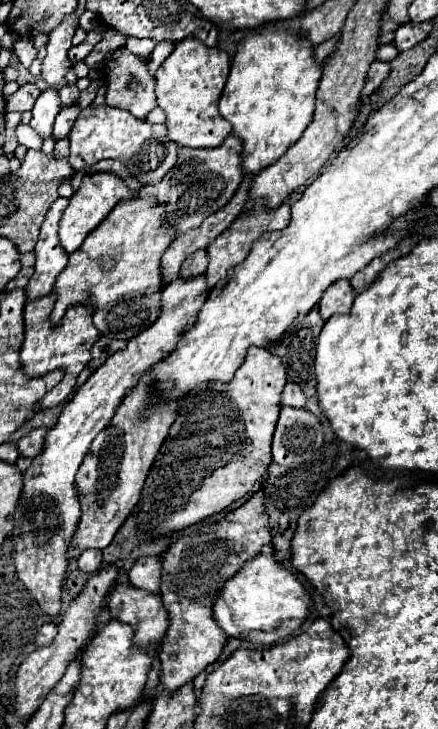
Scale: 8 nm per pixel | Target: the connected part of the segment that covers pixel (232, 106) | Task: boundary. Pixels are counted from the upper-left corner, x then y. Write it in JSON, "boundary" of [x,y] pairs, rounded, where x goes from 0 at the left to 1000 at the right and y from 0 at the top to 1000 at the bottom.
{"boundary":[[[603,38],[603,44],[562,47],[543,63],[502,134],[507,162],[530,170],[530,184],[557,195],[557,236],[589,239],[685,192],[689,181],[712,167],[735,93],[740,85],[721,85],[712,58],[699,58],[680,44]]]}

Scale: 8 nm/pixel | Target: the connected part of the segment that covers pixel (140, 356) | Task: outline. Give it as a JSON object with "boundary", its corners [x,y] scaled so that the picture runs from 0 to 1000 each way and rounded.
{"boundary":[[[466,376],[457,379],[438,379],[438,381],[402,381],[402,387],[388,387],[374,398],[370,398],[370,428],[365,436],[338,450],[329,453],[320,461],[306,461],[292,475],[274,483],[265,483],[260,488],[251,488],[169,540],[169,546],[142,560],[142,568],[132,573],[132,579],[110,590],[110,601],[100,601],[100,617],[91,620],[91,626],[82,626],[68,636],[68,642],[55,647],[55,672],[50,680],[41,686],[37,694],[37,705],[32,705],[32,730],[27,730],[27,743],[32,743],[32,771],[37,771],[37,787],[41,793],[59,801],[59,807],[68,809],[68,815],[82,820],[87,831],[114,842],[128,845],[137,840],[137,815],[142,815],[142,798],[151,793],[151,779],[155,779],[155,768],[151,768],[151,754],[155,746],[174,730],[178,713],[183,713],[183,689],[178,689],[178,678],[174,678],[174,667],[169,667],[169,653],[174,645],[183,642],[183,634],[192,631],[192,623],[201,620],[210,604],[247,584],[247,579],[256,576],[265,560],[274,557],[279,546],[311,532],[315,521],[324,519],[324,513],[347,505],[356,497],[374,494],[397,475],[406,472],[406,466],[416,464],[416,458],[443,447],[452,428],[461,422],[461,417],[475,409],[475,390]]]}

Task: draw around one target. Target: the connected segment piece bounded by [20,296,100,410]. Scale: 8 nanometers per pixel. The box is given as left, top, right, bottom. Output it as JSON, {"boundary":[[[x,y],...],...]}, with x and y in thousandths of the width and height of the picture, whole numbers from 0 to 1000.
{"boundary":[[[82,409],[82,412],[59,412],[55,420],[55,444],[59,444],[59,464],[46,480],[46,494],[55,499],[55,508],[64,516],[91,516],[105,510],[119,510],[128,505],[146,505],[146,521],[137,527],[128,527],[91,551],[87,557],[96,562],[105,560],[123,560],[132,554],[146,554],[155,549],[155,543],[164,540],[169,529],[174,529],[174,519],[178,513],[196,505],[196,499],[210,494],[210,475],[219,472],[219,466],[228,464],[228,455],[219,453],[219,447],[210,444],[210,420],[196,417],[174,417],[160,420],[142,436],[137,444],[119,444],[114,442],[114,409],[105,414],[100,409]]]}

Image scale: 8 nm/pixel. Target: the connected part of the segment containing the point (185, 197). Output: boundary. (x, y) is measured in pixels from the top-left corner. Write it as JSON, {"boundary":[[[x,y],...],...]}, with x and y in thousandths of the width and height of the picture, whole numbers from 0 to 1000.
{"boundary":[[[521,189],[493,203],[411,203],[402,228],[361,252],[361,274],[379,277],[379,302],[402,310],[406,321],[447,313],[502,288],[553,250],[548,239],[548,192]]]}

